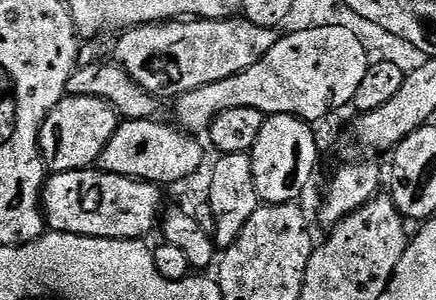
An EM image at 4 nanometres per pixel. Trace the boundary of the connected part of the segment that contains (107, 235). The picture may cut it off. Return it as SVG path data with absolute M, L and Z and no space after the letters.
M98 169L59 172L50 174L45 180L43 210L46 224L52 230L65 231L69 235L86 235L96 239L139 239L144 240L149 230L156 228L161 207L162 188L156 183L142 183L125 176L109 175Z

